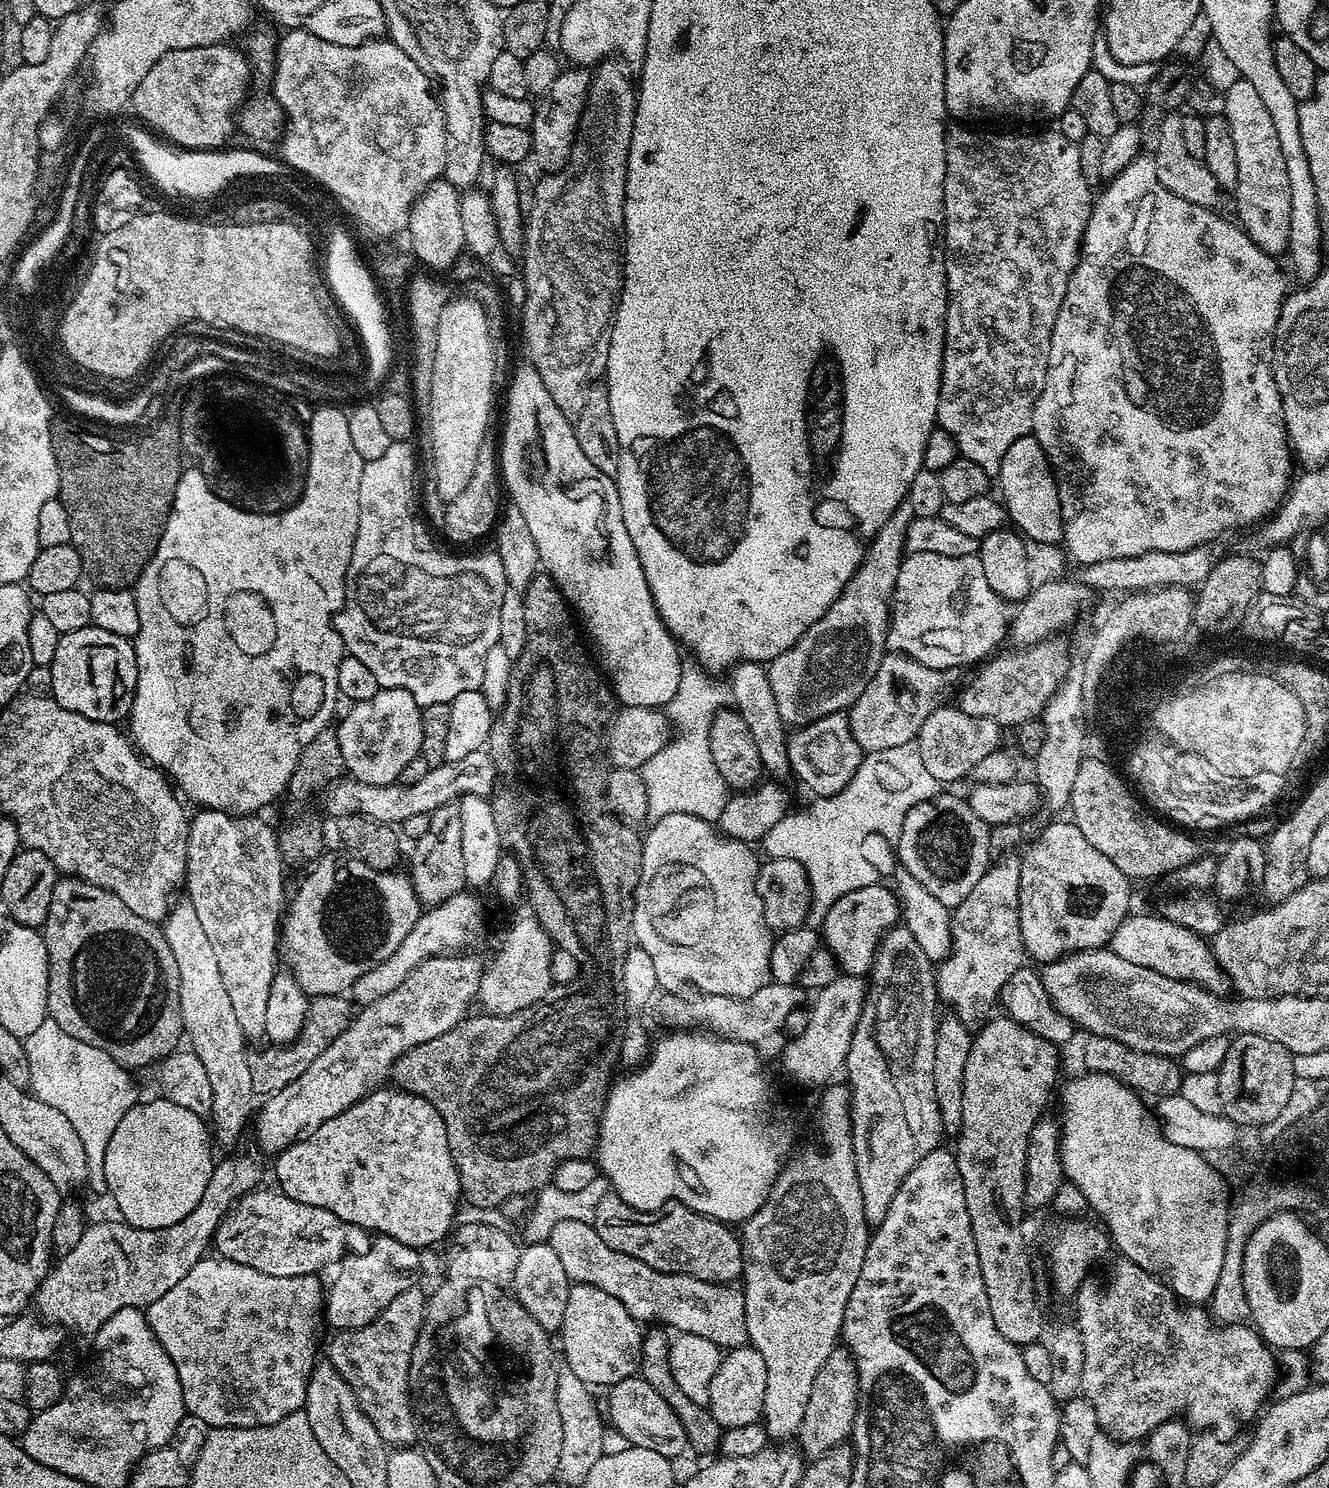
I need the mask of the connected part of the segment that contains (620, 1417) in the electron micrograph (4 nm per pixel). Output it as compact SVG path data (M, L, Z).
M637 1374L611 1385L609 1392L612 1393L608 1396L607 1419L612 1419L613 1426L625 1436L625 1441L629 1445L656 1450L659 1454L669 1458L682 1454L688 1448L686 1430L682 1430L682 1422L678 1422L678 1414L674 1414L674 1410L670 1410L670 1402L666 1402L666 1398L662 1398L662 1394L658 1394L658 1390L654 1390L654 1386L650 1386L650 1382L646 1382Z

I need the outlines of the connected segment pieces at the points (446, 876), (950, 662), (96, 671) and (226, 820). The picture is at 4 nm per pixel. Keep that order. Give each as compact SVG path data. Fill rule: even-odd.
M444 804L429 813L428 828L417 838L410 852L408 877L416 897L425 907L436 907L453 894L465 889L465 870L462 857L462 818L457 805Z
M913 552L903 557L894 586L887 647L931 668L952 670L955 669L956 660L979 661L996 650L994 648L1010 632L1008 608L1006 601L990 590L990 582L986 582L979 555L947 556L933 552Z
M95 626L62 632L58 650L54 650L54 658L47 665L46 672L52 683L52 699L66 710L82 714L82 718L116 724L132 711L132 695L136 689L136 650L129 637L110 634L110 630Z
M200 810L197 816L191 817L188 826L188 845L186 846L186 858L188 859L188 871L186 873L186 899L198 910L198 918L202 922L202 930L210 938L214 955L218 961L218 971L222 974L222 983L226 986L226 994L230 997L230 1006L238 1021L238 1026L242 1026L245 1041L261 1039L266 1030L266 1005L268 995L270 994L270 982L274 982L278 971L278 933L282 927L282 913L286 908L286 892L284 896L284 868L286 861L280 852L280 842L277 829L271 828L261 817L256 814L233 814L230 812L221 812L219 810Z

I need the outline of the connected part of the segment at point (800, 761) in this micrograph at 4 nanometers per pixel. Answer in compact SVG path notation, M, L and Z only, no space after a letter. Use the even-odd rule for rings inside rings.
M844 712L830 713L810 725L797 727L788 736L791 775L797 776L812 791L813 797L838 794L854 778L862 759L862 749L852 733Z

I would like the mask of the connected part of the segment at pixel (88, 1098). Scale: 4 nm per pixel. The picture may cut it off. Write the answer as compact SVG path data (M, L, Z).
M45 1018L42 1026L34 1034L23 1037L26 1059L30 1062L30 1082L28 1088L46 1106L66 1114L66 1119L74 1125L78 1138L82 1138L82 1147L86 1150L88 1163L89 1189L102 1194L108 1192L104 1181L103 1159L106 1158L106 1146L113 1137L118 1122L131 1107L138 1102L136 1088L132 1085L129 1069L123 1068L106 1050L78 1042L58 1022Z

